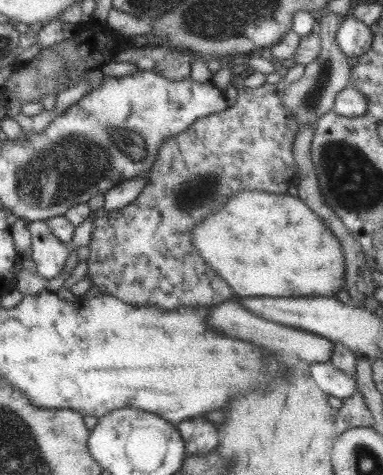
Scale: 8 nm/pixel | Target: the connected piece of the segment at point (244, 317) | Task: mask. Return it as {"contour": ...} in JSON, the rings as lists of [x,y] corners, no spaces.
{"contour":[[[228,300],[222,304],[211,306],[205,323],[214,331],[219,331],[228,337],[238,337],[244,341],[252,339],[255,345],[260,345],[270,352],[285,353],[300,359],[300,361],[306,361],[309,365],[315,362],[326,363],[332,357],[333,342],[330,339],[256,317],[249,309],[238,304],[238,301]]]}

